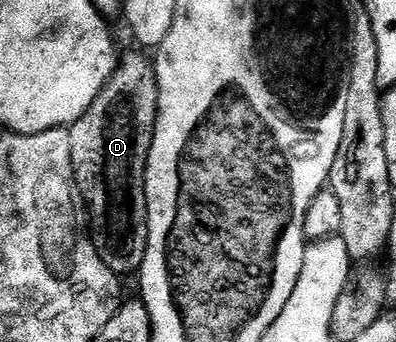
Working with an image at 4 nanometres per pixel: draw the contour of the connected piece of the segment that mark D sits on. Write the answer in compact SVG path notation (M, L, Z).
M126 55L121 56L118 70L114 72L114 78L107 83L105 89L96 97L96 101L92 101L92 105L88 109L88 113L84 113L84 117L80 117L75 121L73 127L69 128L70 140L72 141L72 169L74 170L74 180L78 183L78 191L81 193L88 212L88 223L92 228L94 236L94 244L98 246L98 251L102 255L104 265L108 265L108 269L112 269L114 274L119 277L125 277L139 270L146 256L148 249L148 205L146 204L146 166L148 165L148 157L152 149L152 141L154 140L154 126L158 120L158 74L154 71L155 60L150 59L146 55Z

